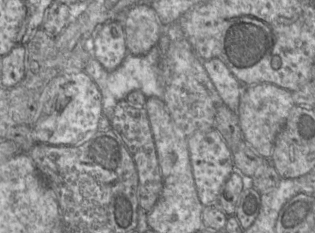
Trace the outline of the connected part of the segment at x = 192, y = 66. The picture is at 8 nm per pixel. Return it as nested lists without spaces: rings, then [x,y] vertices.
[[[185,38],[176,41],[170,40],[167,50],[163,54],[158,46],[154,46],[145,55],[132,55],[131,53],[127,53],[120,66],[113,71],[106,70],[97,59],[91,56],[84,71],[97,84],[102,96],[103,114],[109,120],[113,116],[117,103],[120,100],[126,99],[132,91],[141,91],[147,99],[149,97],[157,97],[163,100],[167,85],[171,79],[178,75],[192,77],[205,86],[216,107],[224,104],[203,66],[203,60],[198,57]]]

